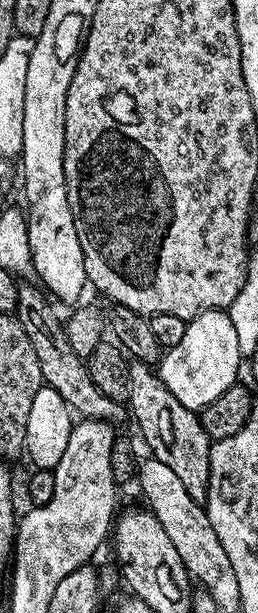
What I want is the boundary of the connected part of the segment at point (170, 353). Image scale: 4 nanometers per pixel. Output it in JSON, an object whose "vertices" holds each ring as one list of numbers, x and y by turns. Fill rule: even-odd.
{"vertices":[[222,309,202,311,188,321,182,340,174,347,164,349,158,361,158,374,162,383,187,409,202,410,222,391,237,384,242,356,238,349,237,332,231,322,231,315]]}

